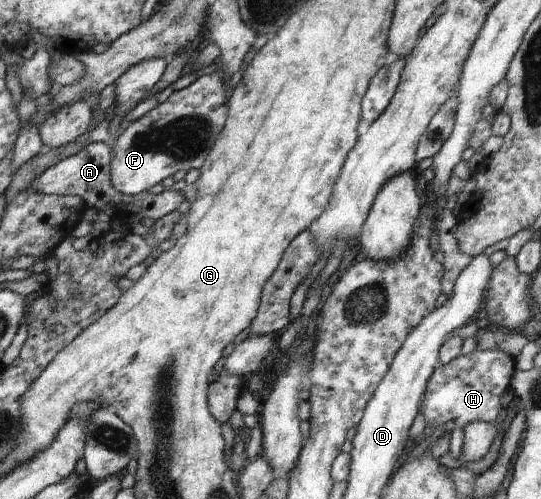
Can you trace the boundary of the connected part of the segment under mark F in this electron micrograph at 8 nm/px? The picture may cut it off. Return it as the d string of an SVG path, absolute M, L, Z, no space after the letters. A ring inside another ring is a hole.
M217 73L199 76L188 87L174 91L166 101L157 104L139 119L132 119L130 125L112 144L111 150L111 185L119 193L137 195L161 183L177 171L200 169L211 149L215 145L223 126L227 121L228 107L223 83Z

